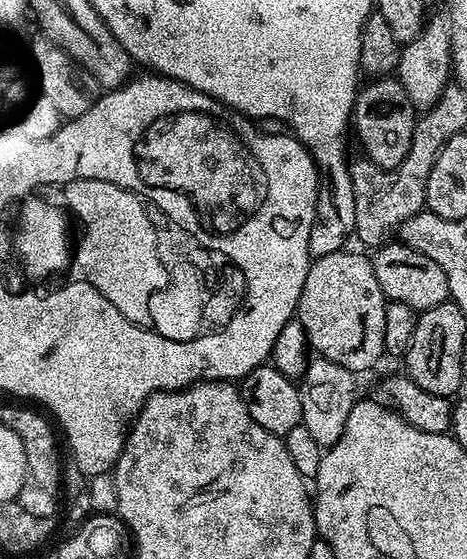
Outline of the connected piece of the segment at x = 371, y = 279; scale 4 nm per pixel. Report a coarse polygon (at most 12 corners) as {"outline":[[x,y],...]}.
{"outline":[[312,261],[297,321],[318,357],[359,376],[384,357],[374,261]]}

